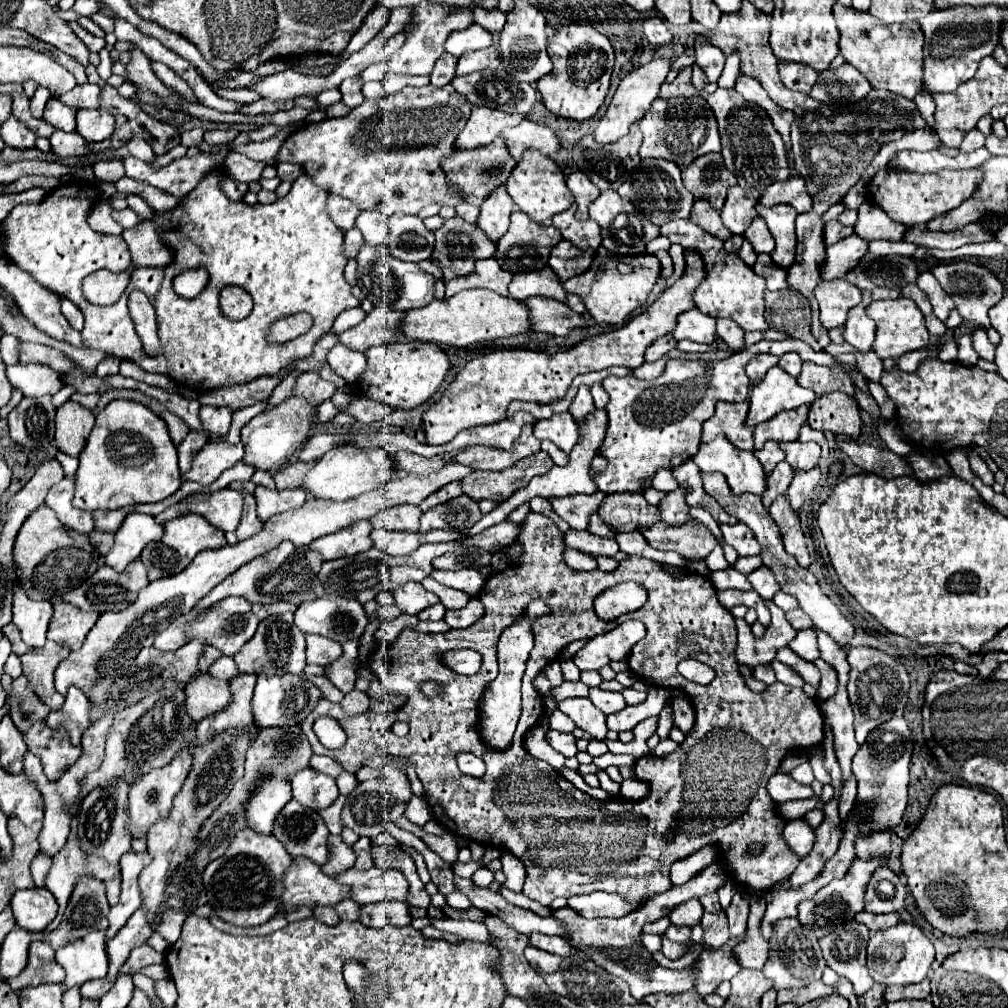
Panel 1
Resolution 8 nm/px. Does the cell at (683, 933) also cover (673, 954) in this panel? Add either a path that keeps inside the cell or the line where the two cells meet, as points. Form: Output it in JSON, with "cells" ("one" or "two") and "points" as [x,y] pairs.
{"cells":"two","points":[[665,934],[671,941],[688,942]]}

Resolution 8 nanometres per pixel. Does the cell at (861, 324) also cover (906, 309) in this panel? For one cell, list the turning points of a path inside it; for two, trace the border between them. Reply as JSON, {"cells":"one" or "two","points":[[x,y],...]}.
{"cells":"two","points":[[872,349],[876,337],[876,325],[875,322],[866,314],[866,308],[873,301]]}

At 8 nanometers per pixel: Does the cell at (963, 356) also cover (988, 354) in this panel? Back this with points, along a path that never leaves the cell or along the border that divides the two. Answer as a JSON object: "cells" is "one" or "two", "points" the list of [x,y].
{"cells":"two","points":[[971,335],[974,350],[978,353],[979,358]]}

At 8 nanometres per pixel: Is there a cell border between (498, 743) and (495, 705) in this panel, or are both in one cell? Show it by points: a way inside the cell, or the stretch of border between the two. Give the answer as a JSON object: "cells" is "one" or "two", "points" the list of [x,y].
{"cells":"one","points":[[501,741]]}

